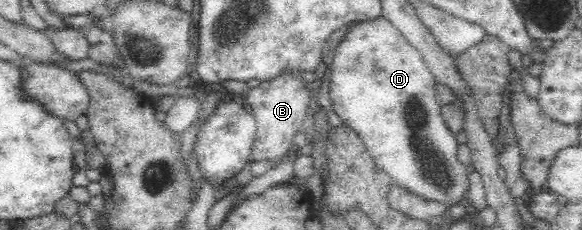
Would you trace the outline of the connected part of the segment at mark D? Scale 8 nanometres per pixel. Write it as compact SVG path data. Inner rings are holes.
M386 17L354 24L336 46L330 69L329 97L332 109L340 115L341 122L348 124L364 140L372 159L391 176L391 180L422 197L440 200L448 208L465 201L473 189L471 180L468 180L471 168L460 163L456 157L456 138L446 127L441 106L436 102L434 75L420 52Z

